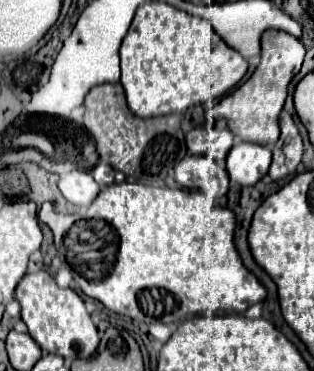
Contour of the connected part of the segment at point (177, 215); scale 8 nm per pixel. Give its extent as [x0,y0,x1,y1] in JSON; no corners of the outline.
[38,183,266,323]

